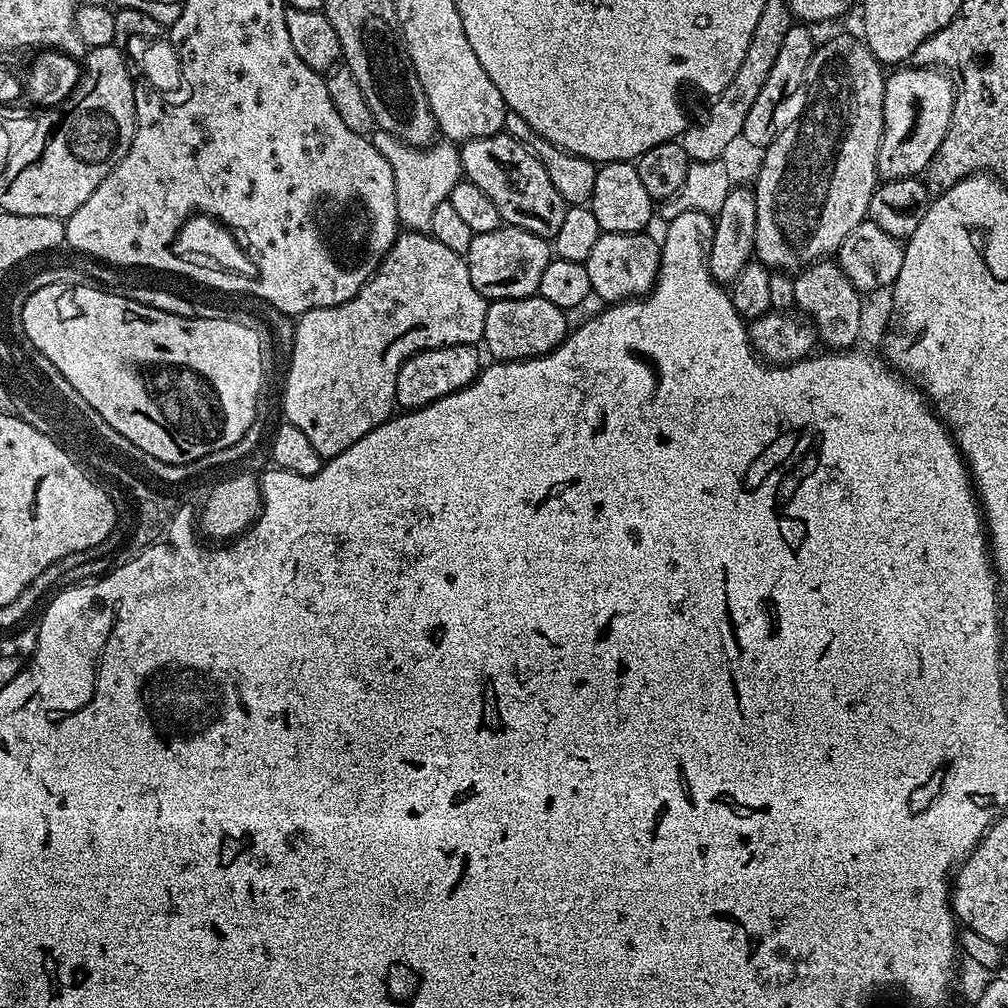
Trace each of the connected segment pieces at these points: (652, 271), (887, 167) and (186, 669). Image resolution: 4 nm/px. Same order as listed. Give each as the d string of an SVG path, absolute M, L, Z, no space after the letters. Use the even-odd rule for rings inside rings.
M601 232L598 242L594 242L594 250L590 250L590 258L586 267L590 274L590 286L593 293L601 296L604 302L627 302L633 298L643 298L652 291L656 285L656 278L660 275L660 249L661 241L648 236L643 232Z
M900 66L893 72L896 73L893 76L891 73L884 82L884 129L876 163L876 171L881 181L899 180L902 176L919 177L927 169L946 138L946 130L950 126L950 118L956 101L953 81L935 67Z
M160 664L160 668L152 668L140 680L140 712L152 724L152 732L156 732L160 744L208 736L224 720L224 680L212 676L212 672L204 672L204 668L192 668L192 664Z

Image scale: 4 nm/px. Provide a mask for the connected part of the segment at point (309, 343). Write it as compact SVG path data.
M401 231L391 248L388 249L388 253L385 254L376 273L366 281L362 290L358 290L358 294L354 298L350 298L338 306L315 308L303 313L295 321L297 324L296 337L292 340L292 369L289 370L288 381L284 384L284 412L288 415L285 416L287 423L298 426L298 430L302 430L302 434L306 434L306 438L310 438L314 450L318 450L318 454L322 458L331 458L350 450L350 446L354 446L354 442L358 442L358 438L366 438L366 434L370 434L370 430L374 430L392 419L394 409L397 407L396 379L401 366L415 352L425 352L431 348L445 348L451 344L479 345L484 338L488 306L489 301L485 300L482 294L478 294L478 290L474 290L474 282L470 282L468 261L461 253L442 246L442 242L435 240L428 232Z

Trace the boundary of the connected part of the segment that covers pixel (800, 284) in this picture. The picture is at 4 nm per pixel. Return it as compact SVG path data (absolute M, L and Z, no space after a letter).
M835 259L817 260L794 276L795 307L810 318L821 345L832 350L848 350L860 340L859 327L862 314L862 292L843 272Z

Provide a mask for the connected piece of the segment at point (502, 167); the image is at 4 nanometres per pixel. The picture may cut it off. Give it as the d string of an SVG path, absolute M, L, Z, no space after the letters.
M497 134L463 141L458 151L463 175L488 197L494 198L494 206L498 206L498 214L505 225L538 234L547 241L558 234L569 205L565 204L562 194L554 190L542 162L538 162L536 155L526 150L522 142L507 134Z

